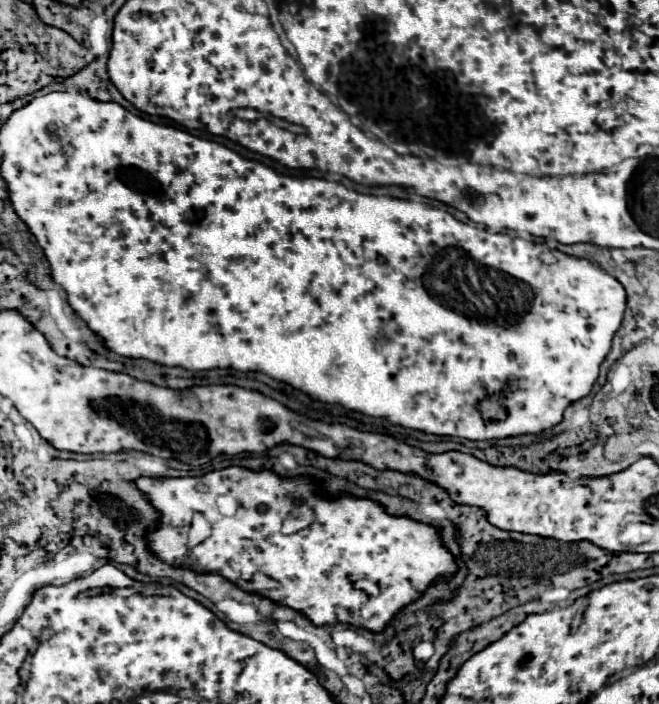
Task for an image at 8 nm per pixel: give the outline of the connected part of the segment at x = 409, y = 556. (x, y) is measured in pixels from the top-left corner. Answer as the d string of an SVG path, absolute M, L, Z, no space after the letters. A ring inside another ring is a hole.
M228 467L222 471L206 473L204 477L180 477L180 479L136 479L138 489L142 489L152 505L161 513L160 529L148 533L148 547L162 561L174 563L178 559L194 559L202 569L216 571L231 582L238 579L250 581L256 573L262 573L278 583L278 587L268 589L268 598L280 605L288 605L304 613L314 625L334 625L350 623L354 627L366 627L370 631L382 631L384 625L410 601L418 599L422 591L440 575L452 575L458 571L454 556L440 543L440 535L434 527L416 523L408 517L392 517L382 505L370 499L354 499L342 495L338 499L326 499L318 493L312 479L284 479L272 471L250 471L242 467ZM228 497L234 503L232 513L224 513L220 499ZM302 497L314 511L314 523L306 529L284 535L280 533L282 521L294 507L294 499ZM370 579L381 587L378 596L370 596L356 588L355 582Z

